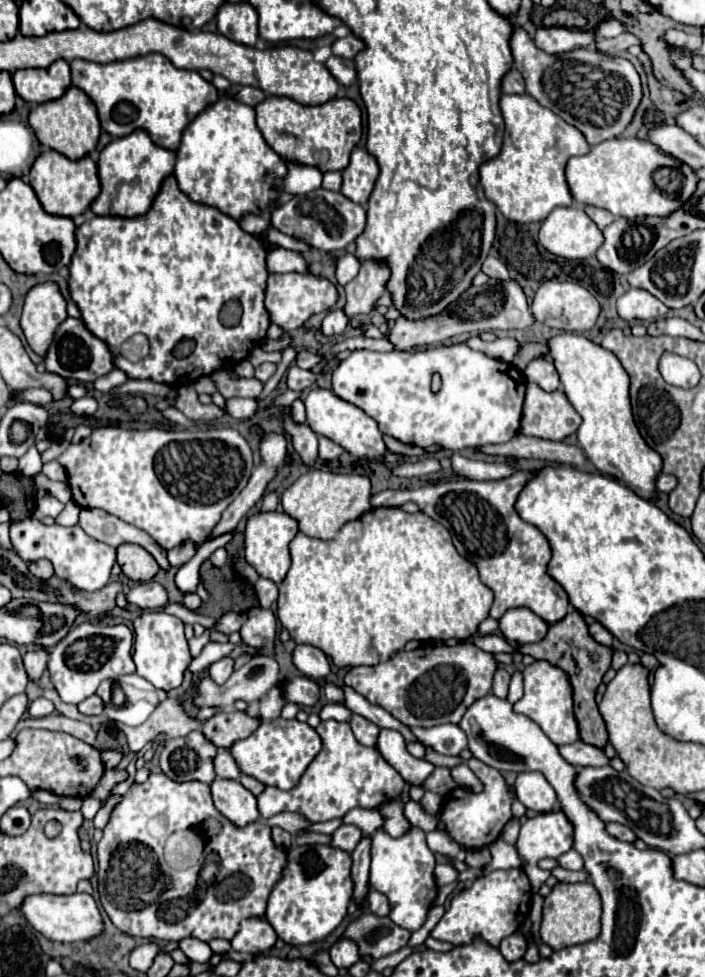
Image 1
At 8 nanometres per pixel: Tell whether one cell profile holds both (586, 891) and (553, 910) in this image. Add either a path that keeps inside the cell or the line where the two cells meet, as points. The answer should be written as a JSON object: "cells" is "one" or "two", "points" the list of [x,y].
{"cells":"one","points":[[570,907]]}

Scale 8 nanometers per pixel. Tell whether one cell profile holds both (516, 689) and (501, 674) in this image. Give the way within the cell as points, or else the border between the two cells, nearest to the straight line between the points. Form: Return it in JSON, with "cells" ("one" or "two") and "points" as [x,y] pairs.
{"cells":"two","points":[[507,699],[510,688],[512,671]]}

